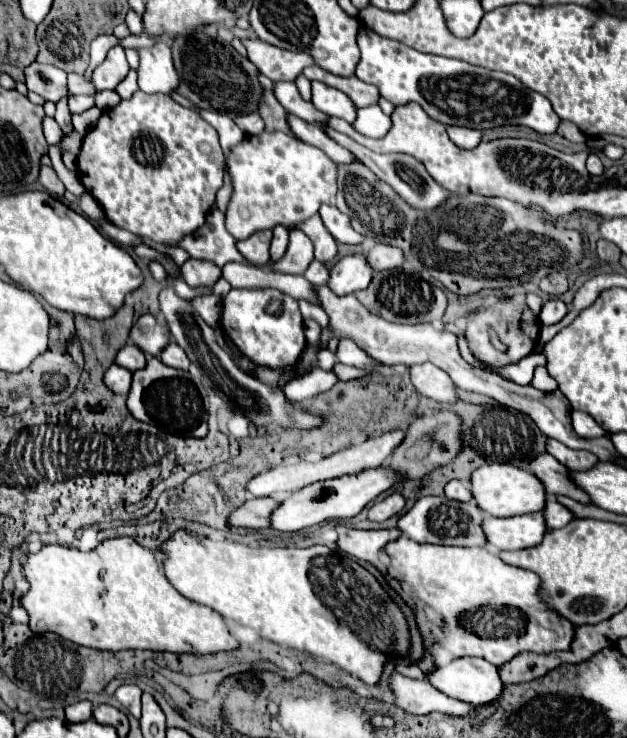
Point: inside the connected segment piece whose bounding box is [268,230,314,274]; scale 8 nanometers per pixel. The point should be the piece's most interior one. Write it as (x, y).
(299, 254)

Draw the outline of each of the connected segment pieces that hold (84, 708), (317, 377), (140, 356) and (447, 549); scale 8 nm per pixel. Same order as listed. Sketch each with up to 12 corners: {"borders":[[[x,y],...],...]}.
{"borders":[[[92,702],[66,706],[68,722],[84,722],[92,718]],[[316,368],[284,386],[290,402],[330,390],[338,378]],[[126,344],[114,358],[114,364],[130,372],[144,368],[144,352]],[[384,546],[454,656],[568,650],[540,578],[486,548]]]}

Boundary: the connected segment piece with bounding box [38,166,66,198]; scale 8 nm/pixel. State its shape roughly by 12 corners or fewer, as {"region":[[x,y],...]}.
{"region":[[40,166],[40,184],[58,198],[64,184],[52,166]]}

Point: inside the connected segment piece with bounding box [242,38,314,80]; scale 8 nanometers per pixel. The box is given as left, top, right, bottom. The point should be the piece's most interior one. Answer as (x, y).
(277, 64)

